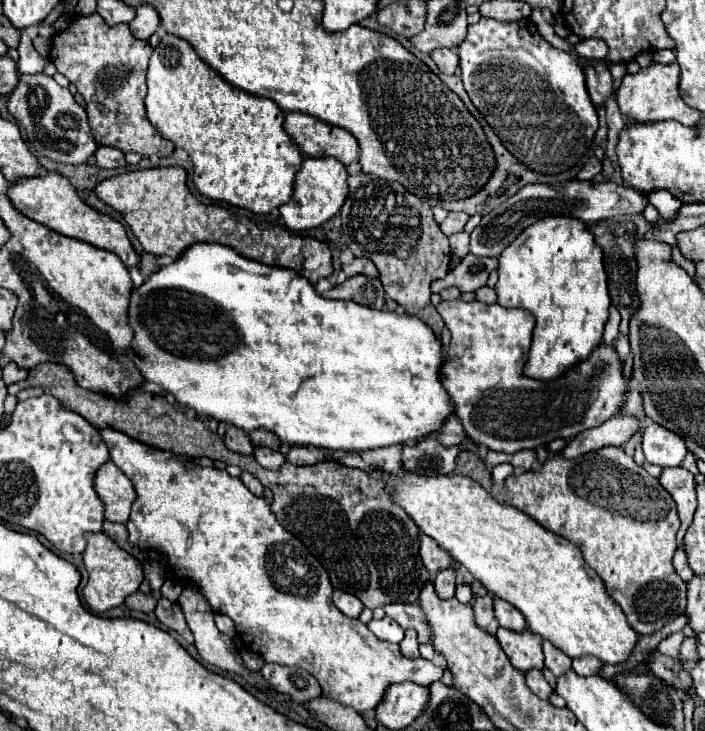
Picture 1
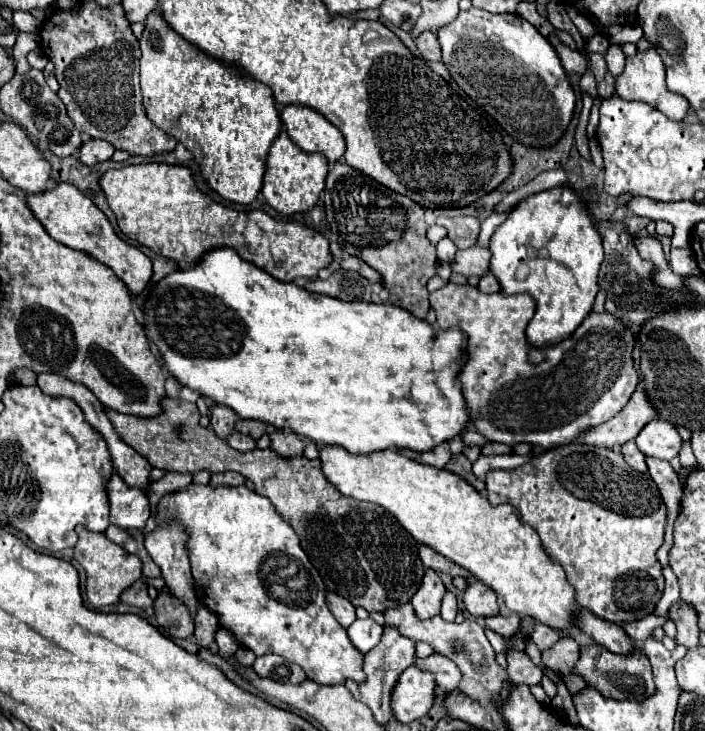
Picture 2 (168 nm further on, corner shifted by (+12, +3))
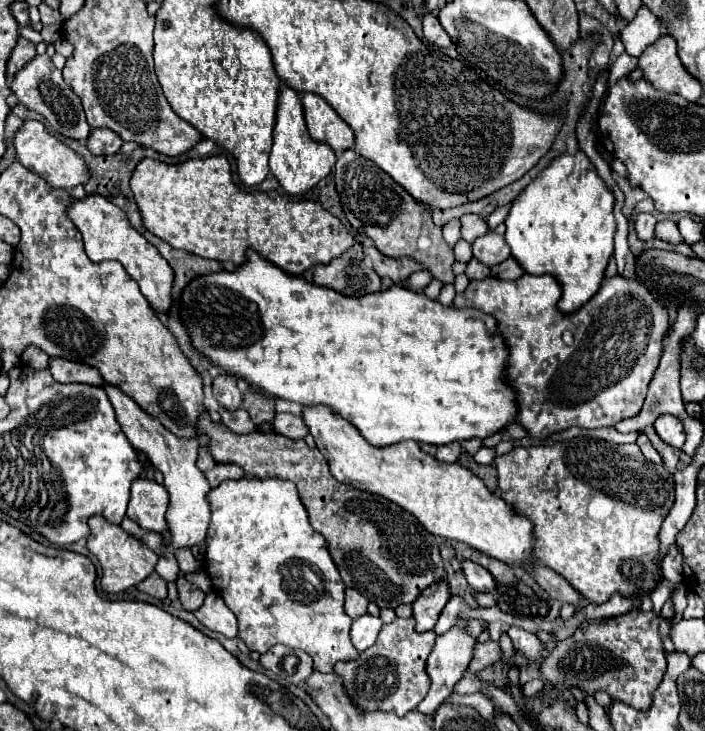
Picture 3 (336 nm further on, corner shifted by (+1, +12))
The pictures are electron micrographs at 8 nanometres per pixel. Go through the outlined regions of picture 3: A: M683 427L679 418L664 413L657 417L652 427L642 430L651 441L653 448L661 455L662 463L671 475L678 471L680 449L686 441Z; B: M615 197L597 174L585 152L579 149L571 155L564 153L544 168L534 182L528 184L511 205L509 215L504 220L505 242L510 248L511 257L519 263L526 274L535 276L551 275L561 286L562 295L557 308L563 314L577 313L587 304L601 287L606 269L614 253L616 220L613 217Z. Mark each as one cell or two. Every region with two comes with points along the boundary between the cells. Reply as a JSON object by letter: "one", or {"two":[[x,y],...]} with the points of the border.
{"A":{"two":[[652,427],[654,432],[664,442],[679,449]]},"B":"one"}

